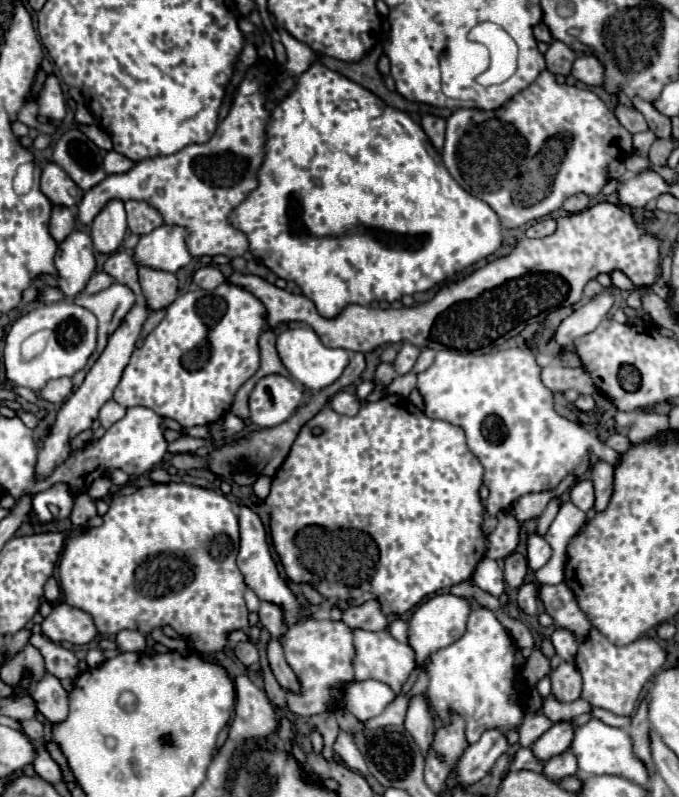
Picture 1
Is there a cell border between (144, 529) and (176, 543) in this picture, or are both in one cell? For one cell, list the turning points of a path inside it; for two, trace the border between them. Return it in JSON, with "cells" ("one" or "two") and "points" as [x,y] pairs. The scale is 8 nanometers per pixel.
{"cells":"one","points":[[144,541]]}

